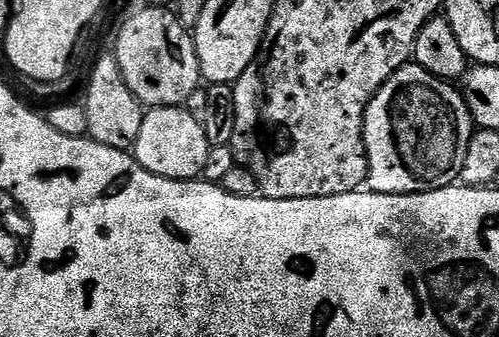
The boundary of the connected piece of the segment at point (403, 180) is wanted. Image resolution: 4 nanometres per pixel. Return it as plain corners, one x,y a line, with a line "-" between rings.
414,64
402,66
383,83
371,98
363,121
363,139
367,149
366,185
376,194
419,194
423,190
436,189
448,181
451,173
460,169
465,160
465,148
473,133
473,119
467,99
443,79
425,72

